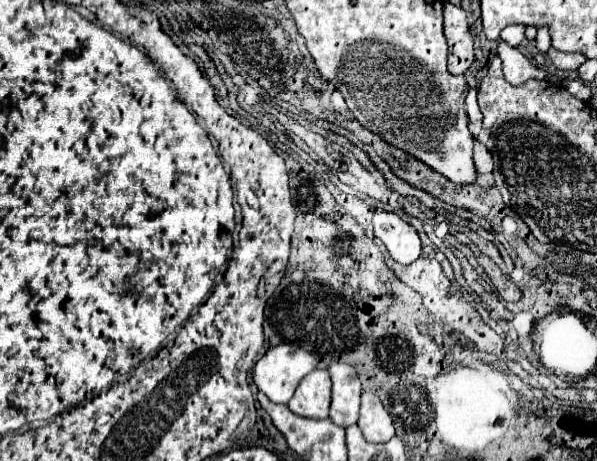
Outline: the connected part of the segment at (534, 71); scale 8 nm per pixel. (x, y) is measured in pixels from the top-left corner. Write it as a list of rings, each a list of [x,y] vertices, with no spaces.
[[[498,40],[498,56],[502,58],[502,64],[504,64],[504,78],[510,84],[522,84],[522,82],[526,82],[530,78],[546,80],[557,85],[561,84],[558,78],[554,78],[546,70],[534,66],[518,48],[506,44],[504,40]]]

